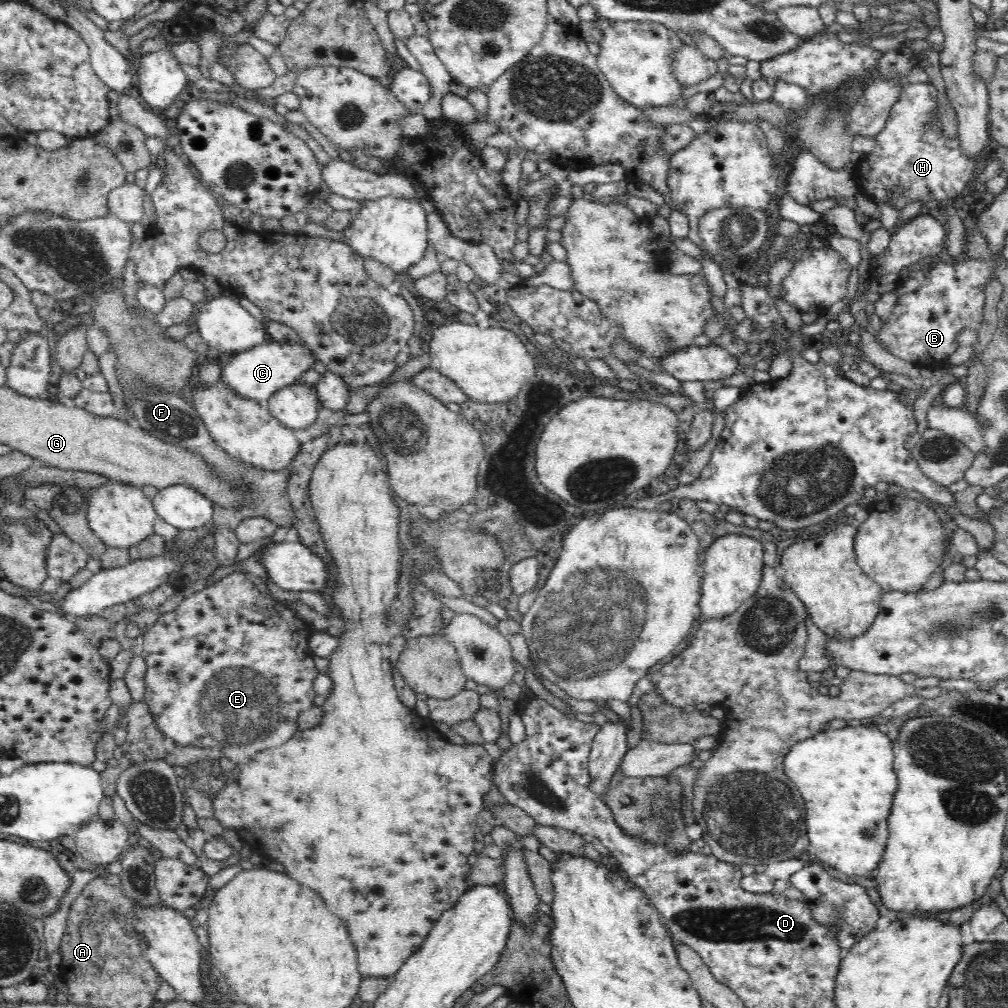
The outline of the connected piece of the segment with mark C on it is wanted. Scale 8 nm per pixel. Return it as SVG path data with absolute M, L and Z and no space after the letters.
M262 342L248 350L224 359L221 381L236 394L248 400L267 402L281 388L302 381L302 375L314 364L316 357L308 346L290 342Z

